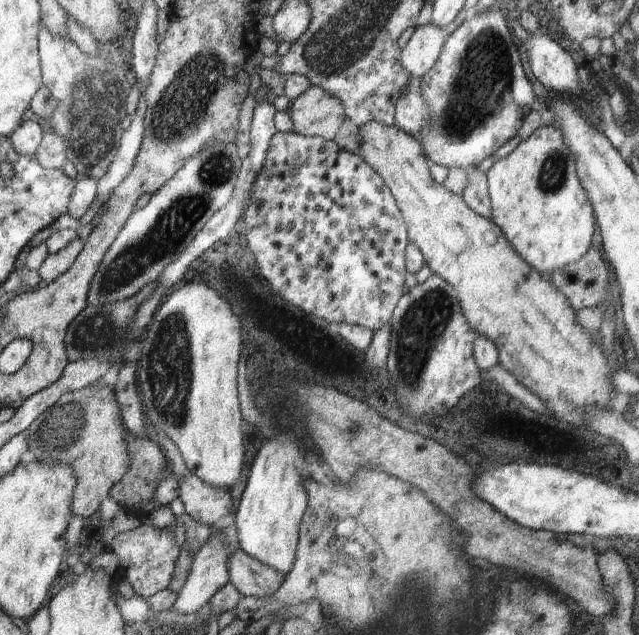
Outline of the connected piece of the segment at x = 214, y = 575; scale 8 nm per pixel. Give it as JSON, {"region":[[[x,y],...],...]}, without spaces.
{"region":[[[228,526],[228,528],[224,529],[212,527],[212,532],[207,542],[193,558],[186,583],[180,593],[177,594],[176,601],[172,606],[172,609],[177,614],[192,615],[199,612],[199,609],[210,603],[214,594],[230,581],[227,563],[229,562],[229,555],[235,549],[240,549],[235,526]]]}

